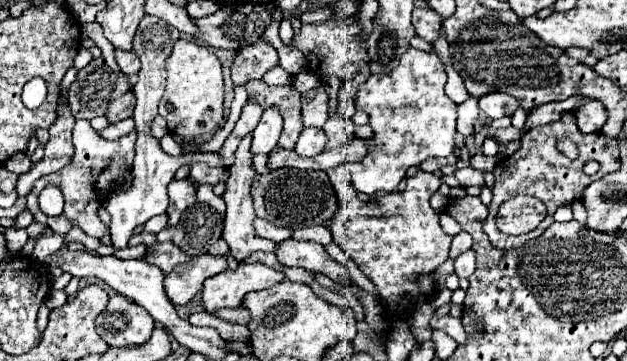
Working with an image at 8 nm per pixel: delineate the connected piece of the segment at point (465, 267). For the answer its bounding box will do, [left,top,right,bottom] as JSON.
[455,249,475,277]

